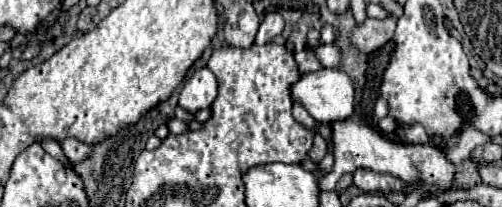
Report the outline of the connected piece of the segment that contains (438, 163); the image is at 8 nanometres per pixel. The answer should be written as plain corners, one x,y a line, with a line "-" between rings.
345,119
345,121
333,121
327,123
329,131
331,131
331,141
333,141
333,169
331,173
327,173
321,181
319,187
323,191
333,191
339,177
343,173
353,173
359,167
367,167
379,173
389,173
395,175
403,181
415,181
415,179
423,179
429,185
441,185
445,189
449,189
453,175
455,175
455,167
441,155
441,151
433,145
413,145
413,143
399,143
393,141
389,137
383,137
379,131
375,131
371,125
363,123
363,121
353,121
353,119

